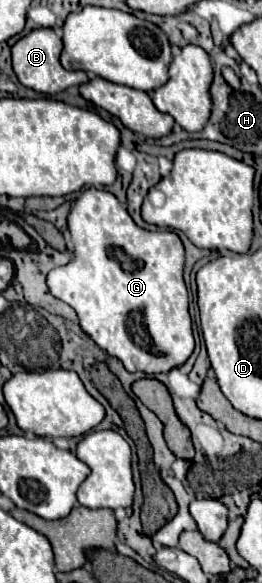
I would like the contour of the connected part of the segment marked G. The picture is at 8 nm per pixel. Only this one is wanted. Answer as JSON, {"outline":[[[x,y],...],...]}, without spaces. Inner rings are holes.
{"outline":[[[87,188],[85,192],[81,192],[81,196],[75,200],[71,214],[69,214],[69,232],[71,232],[71,242],[73,242],[73,260],[67,266],[59,266],[53,268],[47,276],[47,286],[51,290],[51,294],[63,302],[67,302],[79,316],[79,324],[81,328],[97,342],[97,346],[101,346],[105,352],[109,352],[111,356],[119,358],[125,368],[129,372],[145,372],[147,376],[159,374],[159,372],[169,372],[175,366],[181,366],[193,352],[195,340],[191,334],[191,316],[189,316],[189,296],[187,296],[187,288],[183,282],[183,264],[185,264],[185,252],[183,252],[183,244],[179,240],[179,236],[173,230],[145,230],[139,228],[133,218],[129,216],[129,212],[119,204],[119,200],[107,192],[107,190],[97,190],[97,188]]]}

